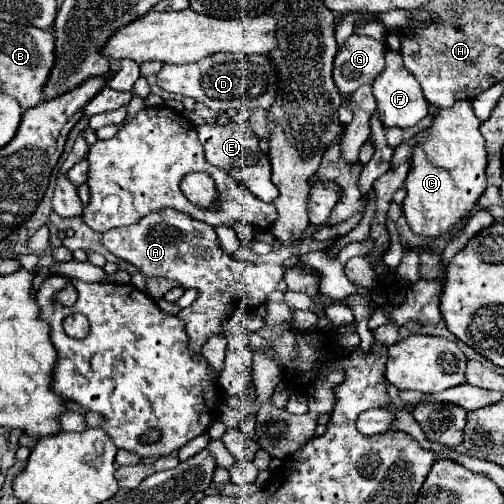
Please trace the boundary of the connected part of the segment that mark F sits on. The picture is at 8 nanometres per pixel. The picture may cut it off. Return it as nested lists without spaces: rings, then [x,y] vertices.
[[[387,48],[387,52],[385,52],[385,68],[373,80],[371,88],[373,88],[375,102],[377,102],[377,114],[379,114],[379,120],[383,122],[383,126],[399,126],[401,130],[405,130],[405,128],[417,126],[429,114],[429,102],[425,100],[419,82],[405,68],[401,54],[393,52],[391,48]]]

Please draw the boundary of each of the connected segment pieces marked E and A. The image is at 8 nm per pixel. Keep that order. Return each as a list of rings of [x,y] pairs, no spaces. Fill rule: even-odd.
[[[229,122],[225,126],[201,124],[201,126],[197,126],[197,132],[199,132],[199,140],[205,148],[205,158],[211,164],[227,170],[233,178],[237,178],[243,186],[247,186],[263,202],[273,202],[279,196],[277,186],[271,182],[269,156],[265,150],[261,150],[257,134],[251,128],[251,122],[243,122],[243,124]]]
[[[163,208],[159,212],[149,212],[147,216],[143,216],[137,224],[131,224],[131,226],[121,226],[121,228],[113,228],[109,232],[103,234],[103,246],[119,256],[121,260],[133,264],[137,268],[137,272],[131,276],[131,284],[135,288],[139,288],[142,292],[146,292],[145,281],[148,278],[169,278],[169,280],[177,280],[183,288],[197,288],[199,290],[199,298],[193,302],[193,306],[189,308],[183,308],[180,311],[179,307],[172,302],[166,301],[163,297],[155,299],[159,308],[171,315],[181,316],[181,320],[185,322],[185,328],[189,332],[189,338],[191,338],[191,348],[195,352],[201,352],[205,340],[211,336],[211,334],[221,334],[221,320],[231,314],[233,310],[253,310],[253,306],[259,306],[259,304],[265,304],[267,296],[277,290],[277,284],[281,282],[283,278],[283,266],[279,264],[267,264],[267,262],[261,262],[261,264],[254,264],[246,261],[237,262],[233,256],[227,256],[221,246],[219,246],[219,240],[217,240],[217,234],[215,234],[215,228],[213,226],[207,226],[205,222],[195,222],[193,218],[187,218],[187,214],[183,212],[177,212],[177,210],[171,210],[171,208]]]

